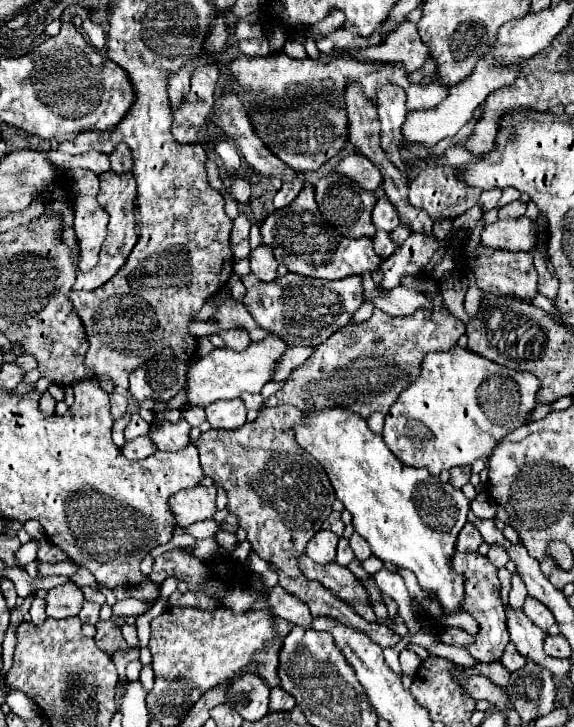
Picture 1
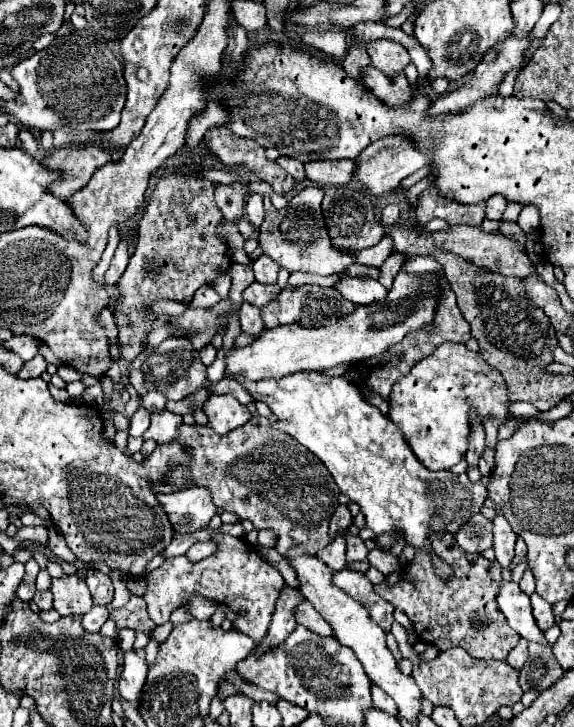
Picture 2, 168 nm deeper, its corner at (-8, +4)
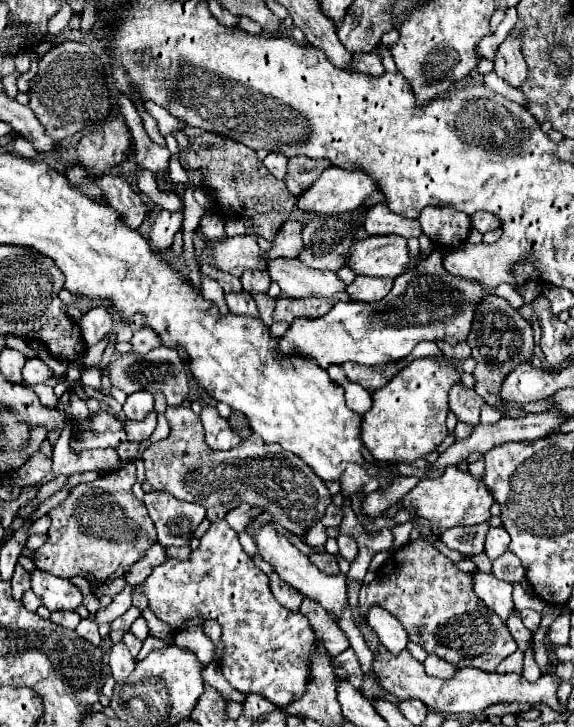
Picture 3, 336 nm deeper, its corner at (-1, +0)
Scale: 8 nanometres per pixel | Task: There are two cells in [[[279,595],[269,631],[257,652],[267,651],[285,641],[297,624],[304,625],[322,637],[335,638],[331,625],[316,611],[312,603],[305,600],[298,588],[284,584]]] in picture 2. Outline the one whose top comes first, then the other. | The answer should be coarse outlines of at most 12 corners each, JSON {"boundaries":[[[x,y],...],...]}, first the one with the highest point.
{"boundaries":[[[284,584],[269,631],[257,652],[282,643],[297,626],[295,609],[305,601]],[[305,600],[295,609],[297,624],[335,638],[331,625]]]}

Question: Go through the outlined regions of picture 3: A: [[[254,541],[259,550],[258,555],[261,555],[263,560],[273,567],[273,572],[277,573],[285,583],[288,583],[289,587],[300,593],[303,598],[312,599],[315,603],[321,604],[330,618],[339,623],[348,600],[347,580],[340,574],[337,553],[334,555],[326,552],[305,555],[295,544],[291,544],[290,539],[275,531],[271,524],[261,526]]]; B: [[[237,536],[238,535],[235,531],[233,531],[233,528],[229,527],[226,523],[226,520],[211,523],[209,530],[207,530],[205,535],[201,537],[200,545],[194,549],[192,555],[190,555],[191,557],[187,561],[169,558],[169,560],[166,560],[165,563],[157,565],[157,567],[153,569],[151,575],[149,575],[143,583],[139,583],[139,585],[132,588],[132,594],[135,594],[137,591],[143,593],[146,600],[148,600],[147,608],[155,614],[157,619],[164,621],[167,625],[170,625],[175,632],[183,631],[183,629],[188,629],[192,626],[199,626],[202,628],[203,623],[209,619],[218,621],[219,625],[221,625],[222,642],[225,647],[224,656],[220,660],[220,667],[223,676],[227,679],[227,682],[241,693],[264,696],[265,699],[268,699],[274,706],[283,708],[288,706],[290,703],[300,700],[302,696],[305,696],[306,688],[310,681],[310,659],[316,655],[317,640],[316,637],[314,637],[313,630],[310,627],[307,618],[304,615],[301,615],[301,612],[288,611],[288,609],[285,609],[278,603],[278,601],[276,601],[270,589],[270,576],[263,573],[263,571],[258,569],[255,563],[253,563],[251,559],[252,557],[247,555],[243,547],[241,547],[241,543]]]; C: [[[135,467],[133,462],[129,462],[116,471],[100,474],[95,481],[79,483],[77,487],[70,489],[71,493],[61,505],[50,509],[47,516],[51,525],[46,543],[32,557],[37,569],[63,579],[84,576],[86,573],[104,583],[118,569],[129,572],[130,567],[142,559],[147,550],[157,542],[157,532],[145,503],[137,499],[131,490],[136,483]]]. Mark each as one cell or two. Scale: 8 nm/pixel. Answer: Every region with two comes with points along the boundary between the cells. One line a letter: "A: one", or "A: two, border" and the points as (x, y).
A: two, border (308, 556), (326, 574), (339, 574)
B: one
C: one

